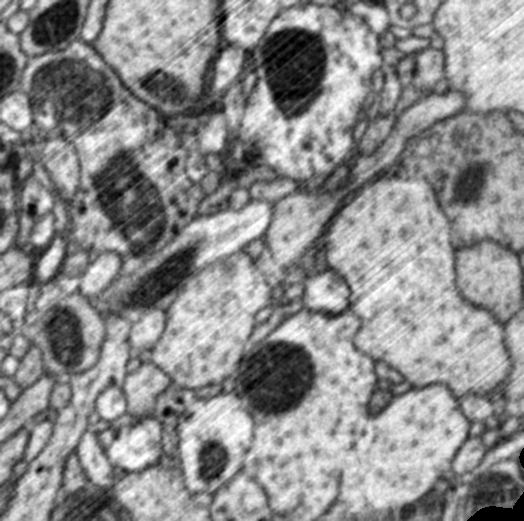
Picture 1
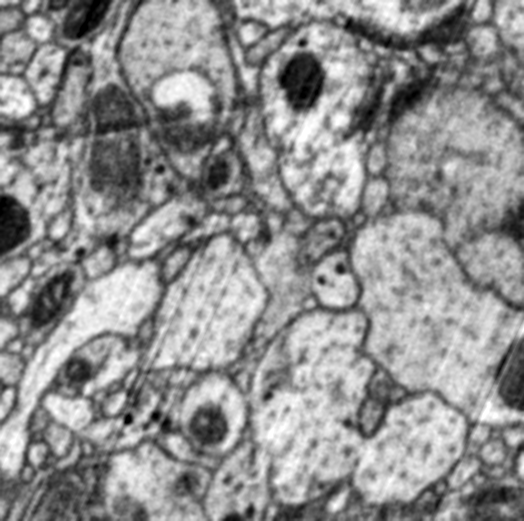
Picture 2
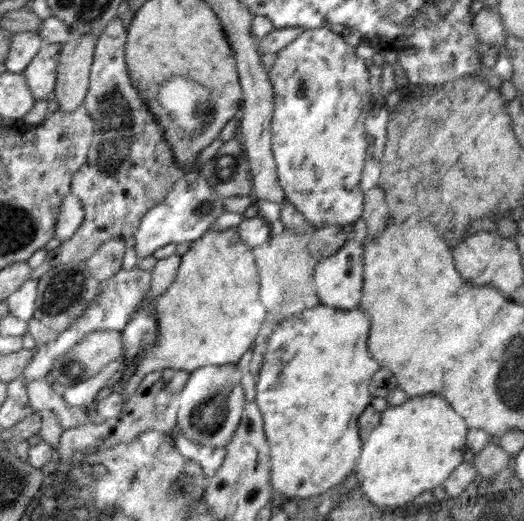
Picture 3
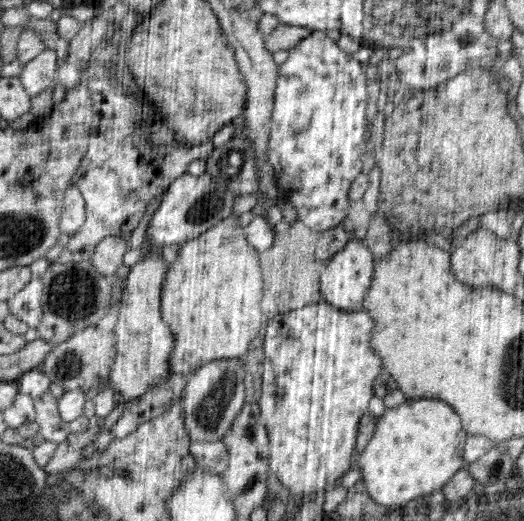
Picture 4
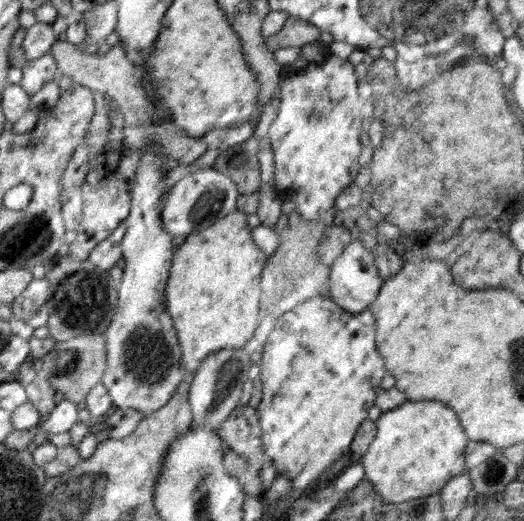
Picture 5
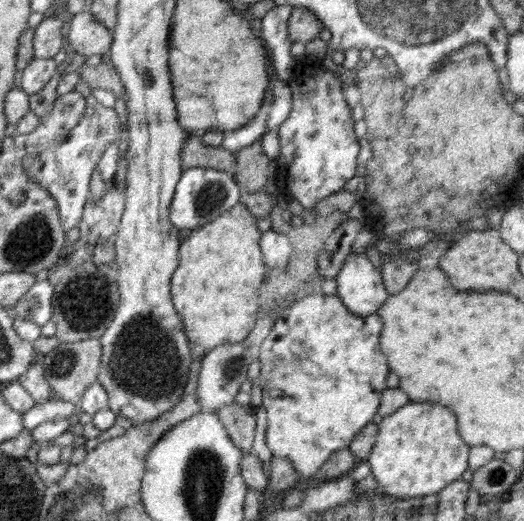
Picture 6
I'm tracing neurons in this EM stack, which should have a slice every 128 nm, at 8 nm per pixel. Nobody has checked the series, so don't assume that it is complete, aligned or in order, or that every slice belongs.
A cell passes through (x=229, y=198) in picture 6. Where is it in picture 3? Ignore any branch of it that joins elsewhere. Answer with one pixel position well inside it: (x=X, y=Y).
(x=191, y=207)

